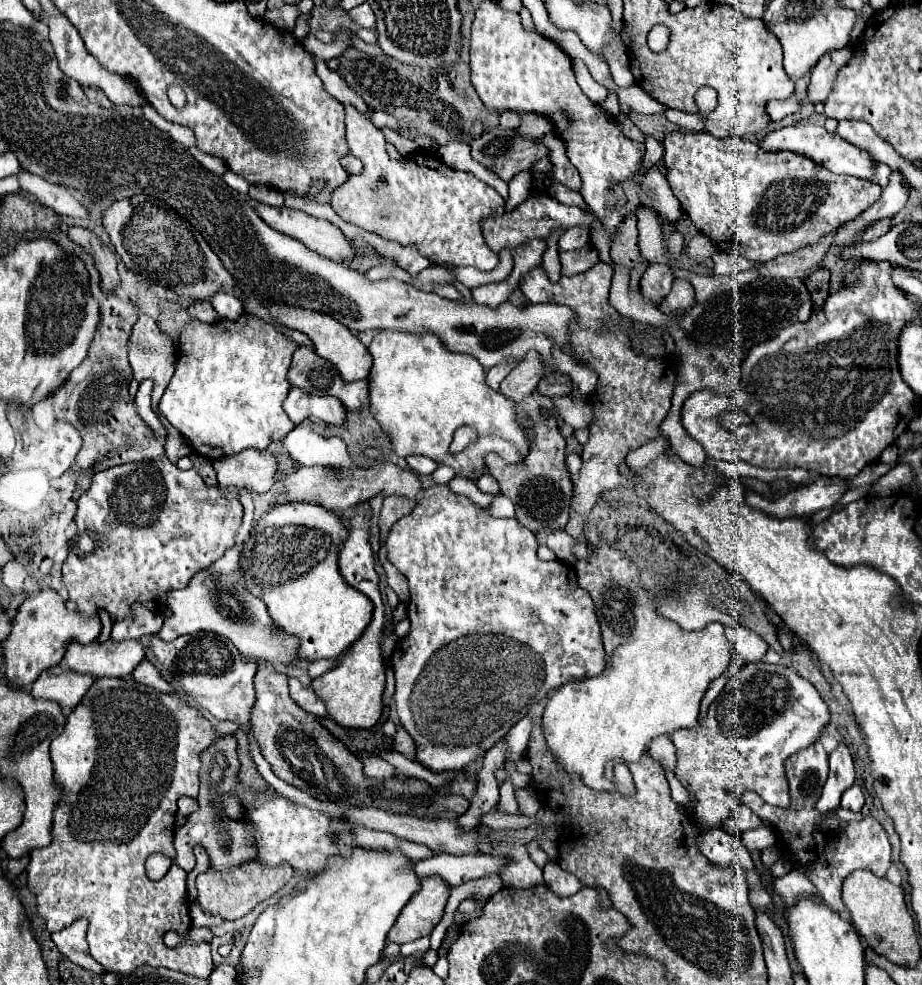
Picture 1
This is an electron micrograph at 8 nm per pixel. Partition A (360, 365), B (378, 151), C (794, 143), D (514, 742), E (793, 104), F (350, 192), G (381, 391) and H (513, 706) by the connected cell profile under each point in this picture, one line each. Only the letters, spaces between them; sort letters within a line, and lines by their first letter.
A
B F
C
D
E
G
H

